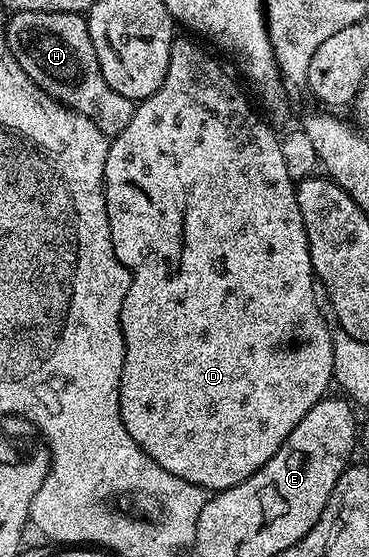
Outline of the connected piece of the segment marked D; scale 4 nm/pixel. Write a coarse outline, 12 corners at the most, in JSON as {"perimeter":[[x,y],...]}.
{"perimeter":[[201,41],[113,135],[128,436],[217,492],[334,382],[279,135]]}

